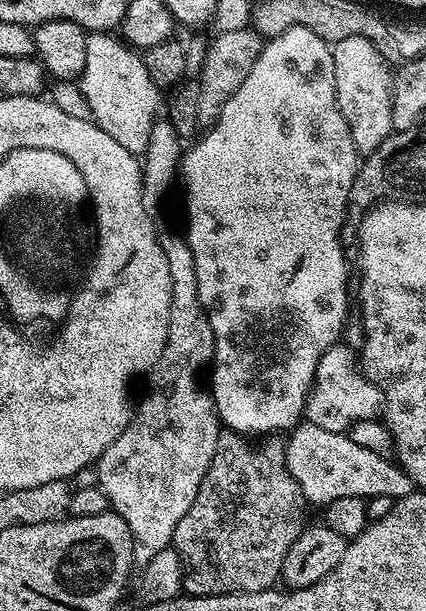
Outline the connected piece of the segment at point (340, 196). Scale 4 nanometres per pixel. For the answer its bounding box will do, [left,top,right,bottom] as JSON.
[178,27,358,435]

